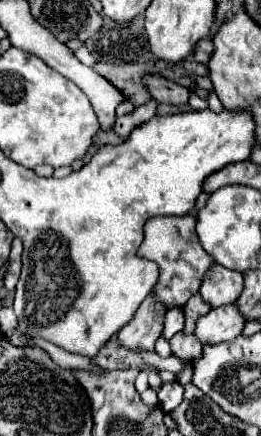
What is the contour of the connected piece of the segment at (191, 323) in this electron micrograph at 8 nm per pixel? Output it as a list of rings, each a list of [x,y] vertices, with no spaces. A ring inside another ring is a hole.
[[[196,294],[196,296],[192,296],[186,304],[184,304],[184,318],[186,318],[186,322],[184,322],[184,334],[192,334],[194,332],[194,326],[196,326],[196,320],[200,318],[200,316],[204,316],[204,314],[208,314],[210,312],[210,306],[200,298],[200,294]]]

